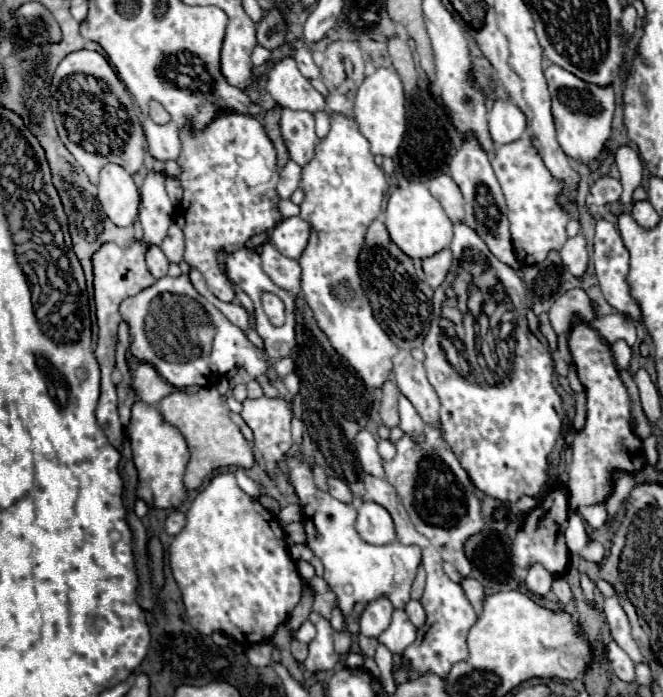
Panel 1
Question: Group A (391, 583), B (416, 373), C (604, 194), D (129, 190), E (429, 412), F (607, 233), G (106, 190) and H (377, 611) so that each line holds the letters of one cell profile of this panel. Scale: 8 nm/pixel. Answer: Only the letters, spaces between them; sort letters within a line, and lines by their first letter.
A
B E
C
D G
F
H

